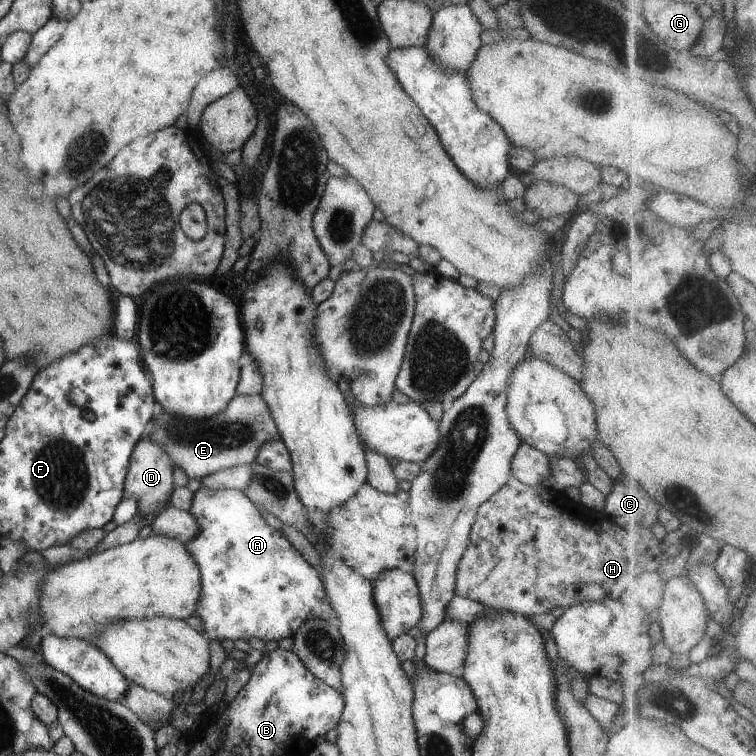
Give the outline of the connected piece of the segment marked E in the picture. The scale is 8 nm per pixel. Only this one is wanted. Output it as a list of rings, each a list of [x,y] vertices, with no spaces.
[[[236,394],[222,412],[204,420],[189,421],[184,417],[174,416],[159,409],[158,414],[151,421],[155,424],[154,431],[149,434],[151,439],[164,447],[175,466],[182,468],[188,478],[196,480],[202,480],[205,476],[219,470],[254,464],[261,446],[272,439],[279,438],[277,424],[261,394]]]

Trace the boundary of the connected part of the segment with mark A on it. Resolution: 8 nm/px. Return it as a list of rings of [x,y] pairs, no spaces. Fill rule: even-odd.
[[[201,487],[195,492],[195,496],[192,497],[192,502],[188,511],[195,517],[199,526],[199,533],[185,544],[192,558],[196,561],[201,574],[200,598],[194,609],[194,616],[201,618],[201,623],[204,625],[203,632],[208,634],[208,640],[218,641],[220,643],[223,640],[245,640],[248,642],[250,638],[260,638],[260,640],[263,640],[270,646],[270,640],[275,640],[277,643],[283,638],[292,638],[298,628],[308,619],[322,619],[329,623],[336,623],[336,611],[332,608],[319,573],[304,559],[304,557],[302,557],[300,551],[286,539],[286,536],[282,534],[282,532],[277,531],[266,523],[266,519],[264,519],[259,508],[242,491],[238,489],[212,491],[209,488]]]

